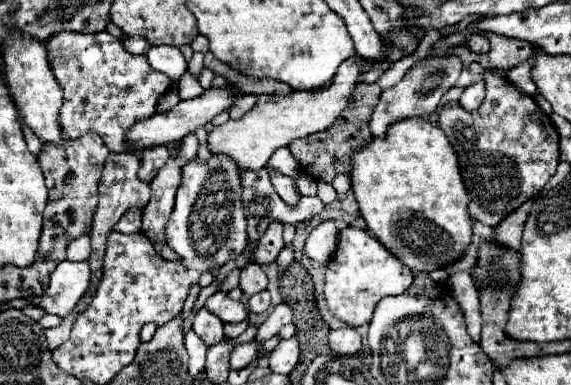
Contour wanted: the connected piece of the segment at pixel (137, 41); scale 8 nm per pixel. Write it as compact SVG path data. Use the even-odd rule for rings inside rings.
M124 38L124 48L132 54L146 54L150 44L144 42L142 38Z

